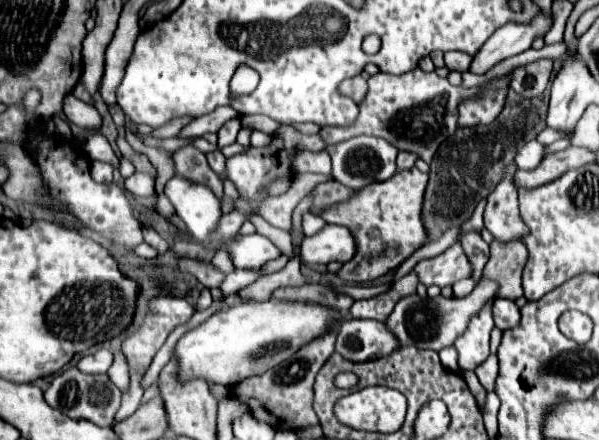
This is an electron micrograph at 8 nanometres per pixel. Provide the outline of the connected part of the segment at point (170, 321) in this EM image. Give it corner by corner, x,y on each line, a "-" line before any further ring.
154,298
154,300
150,302
150,314
146,316
142,328
140,328
134,336
130,336
130,338
124,342
124,346
122,346
122,348
124,348
124,354
126,354
126,358
128,358
128,366
130,366
130,392
122,396
122,406
120,406
118,414
116,414
116,422
124,420
128,414
132,414
132,412
140,406
140,400
142,400
140,380
142,380
146,368
150,366
150,362
152,362
154,354
160,350
160,346
166,342
168,334
170,334
176,326
188,322
192,314
194,314
194,310
192,310
192,306
190,306
186,300

